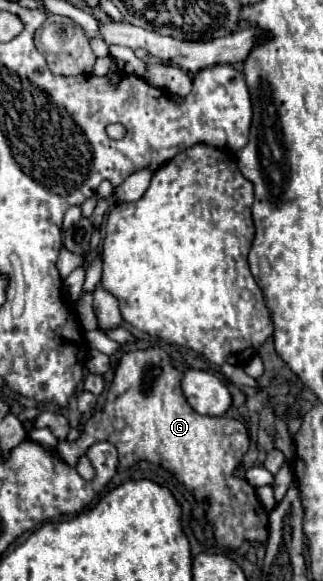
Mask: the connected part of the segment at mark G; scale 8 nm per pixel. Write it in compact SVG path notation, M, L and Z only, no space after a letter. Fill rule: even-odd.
M162 348L126 352L114 370L114 378L130 378L130 386L128 386L128 382L112 382L110 384L104 408L92 414L92 418L84 424L80 438L74 440L72 444L64 444L64 442L58 444L58 454L64 458L64 462L74 466L78 456L84 454L94 442L106 440L106 442L116 446L122 466L128 468L138 460L148 460L148 462L160 464L166 470L174 472L174 476L196 498L208 498L210 500L208 520L214 526L216 540L220 542L220 546L238 548L244 540L266 542L268 540L268 512L264 510L262 504L258 508L260 500L258 500L256 492L242 492L242 488L244 488L242 480L232 476L234 470L238 468L238 464L242 462L242 456L248 452L248 446L250 446L246 426L242 422L230 420L226 416L210 418L210 416L200 416L198 412L194 412L192 406L188 404L188 400L184 400L184 392L180 392L182 372L178 372L172 358Z

